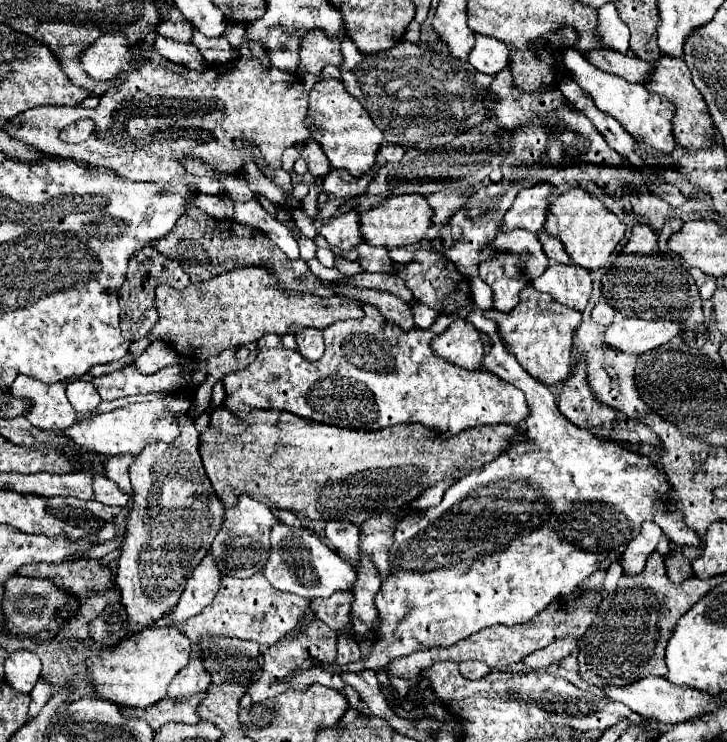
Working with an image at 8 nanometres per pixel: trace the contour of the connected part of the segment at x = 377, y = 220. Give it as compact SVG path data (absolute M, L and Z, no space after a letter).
M399 195L371 205L369 211L359 215L359 225L363 241L371 247L383 247L383 249L405 247L421 241L425 231L431 227L431 207L421 195Z

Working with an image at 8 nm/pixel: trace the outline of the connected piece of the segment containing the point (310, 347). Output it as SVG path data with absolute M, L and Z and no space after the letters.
M303 329L297 335L297 351L307 357L309 361L315 361L323 357L323 331L321 329Z

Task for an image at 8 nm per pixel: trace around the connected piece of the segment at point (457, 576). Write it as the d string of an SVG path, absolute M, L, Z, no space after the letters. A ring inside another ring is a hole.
M474 307L470 311L465 309L461 310L457 314L460 318L464 318L471 322L477 329L486 330L487 334L491 334L493 340L493 347L491 351L483 357L483 369L493 373L495 377L511 383L513 387L521 389L527 397L527 403L529 403L529 415L525 420L527 426L527 443L521 443L521 445L511 445L509 449L505 449L497 459L493 459L491 463L483 465L481 469L475 471L475 479L461 479L457 481L455 485L451 485L445 495L443 495L443 501L441 505L437 507L435 513L411 513L411 517L403 517L403 521L397 525L397 531L395 531L395 543L391 547L391 567L393 567L393 573L391 577L383 579L383 585L381 585L381 591L375 595L375 607L379 611L379 623L377 623L377 631L381 633L381 639L379 643L377 641L371 641L369 647L367 647L367 657L361 659L359 663L351 663L349 665L349 671L361 671L361 669L383 669L387 667L393 659L397 657L403 657L403 655L409 655L409 653L415 653L415 651L425 651L425 649L431 649L431 647L451 647L455 645L461 637L469 637L471 633L477 633L485 627L491 627L491 625L517 625L517 623L525 623L529 621L531 617L535 617L537 613L541 613L555 597L563 597L563 595L571 595L579 589L579 585L595 571L599 569L607 569L613 561L617 561L623 553L623 549L627 547L627 541L631 535L639 533L641 529L641 523L643 521L653 521L661 527L663 535L679 549L683 545L693 545L693 547L699 547L701 539L699 535L687 527L687 523L683 521L683 515L679 513L679 509L675 507L675 499L671 499L671 483L667 481L665 473L655 467L649 457L641 455L639 451L633 451L633 449L627 449L619 443L613 443L613 441L603 441L603 439L597 439L591 431L585 431L585 429L579 429L575 425L571 425L571 421L567 421L557 407L557 399L555 395L539 381L535 381L517 361L511 353L507 353L505 345L500 337L498 337L497 327L491 320L487 320L483 317L483 312L478 307ZM657 501L663 501L667 503L669 507L667 509L659 509L657 507Z

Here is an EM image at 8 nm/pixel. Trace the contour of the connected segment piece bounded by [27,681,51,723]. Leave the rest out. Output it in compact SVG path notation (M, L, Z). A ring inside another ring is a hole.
M39 681L35 685L35 689L31 691L31 703L29 703L29 713L27 713L27 723L33 721L39 715L39 711L43 709L43 705L49 701L49 691L51 691L51 683Z

